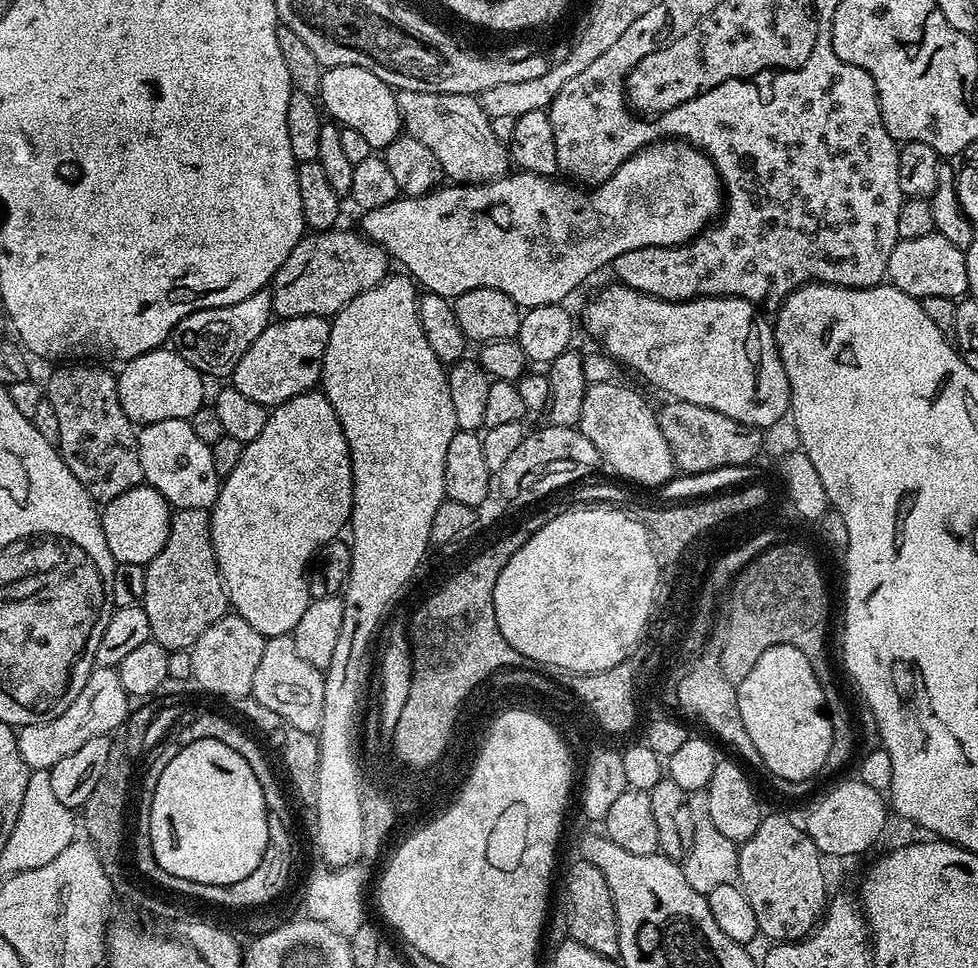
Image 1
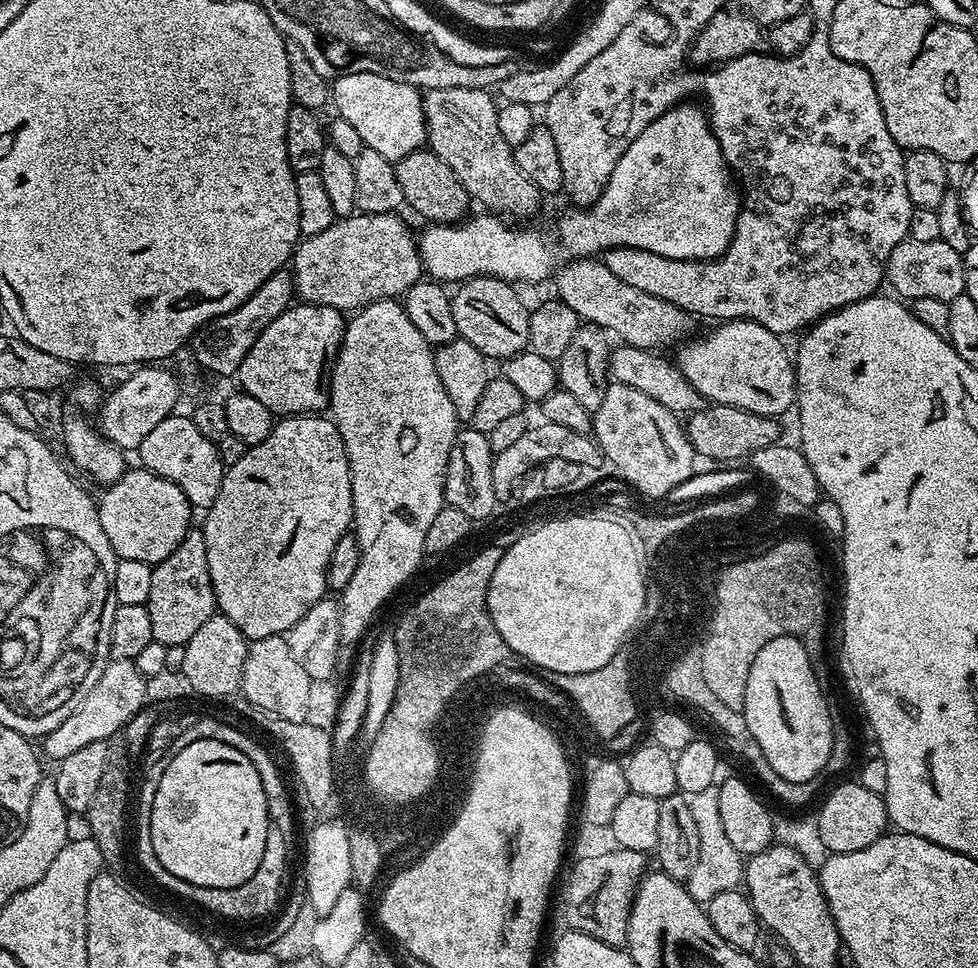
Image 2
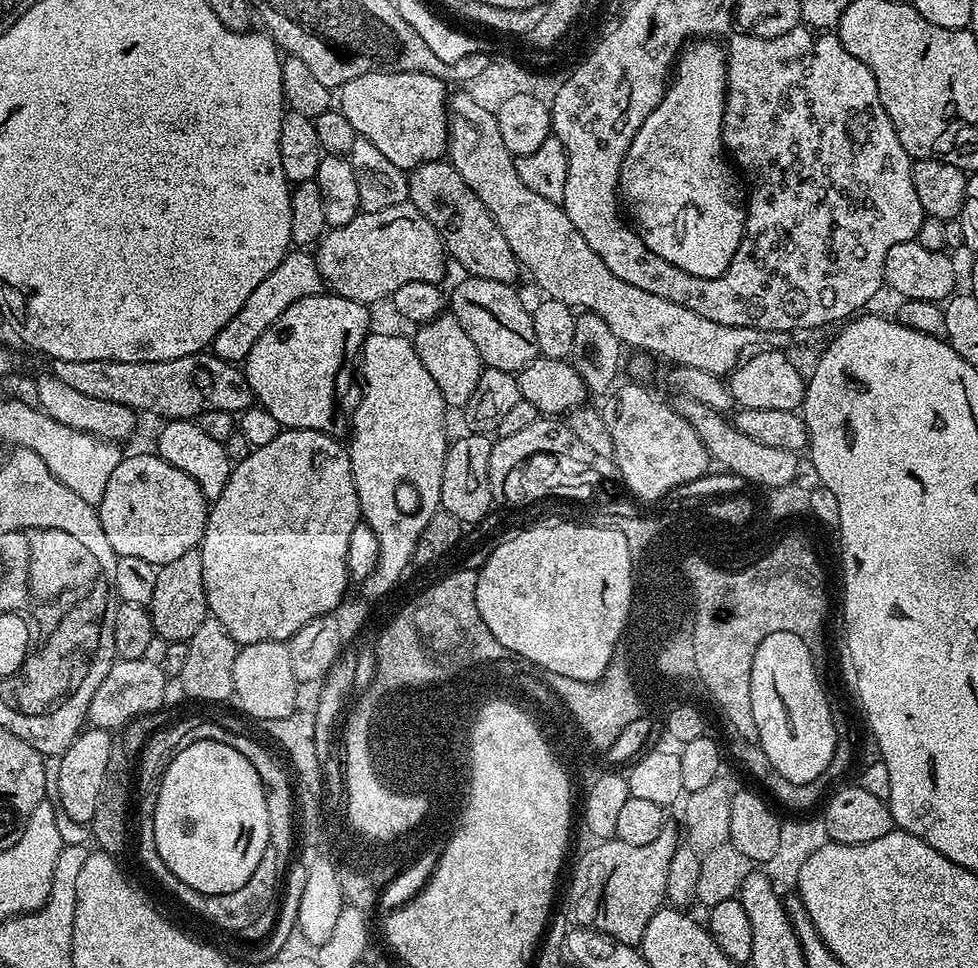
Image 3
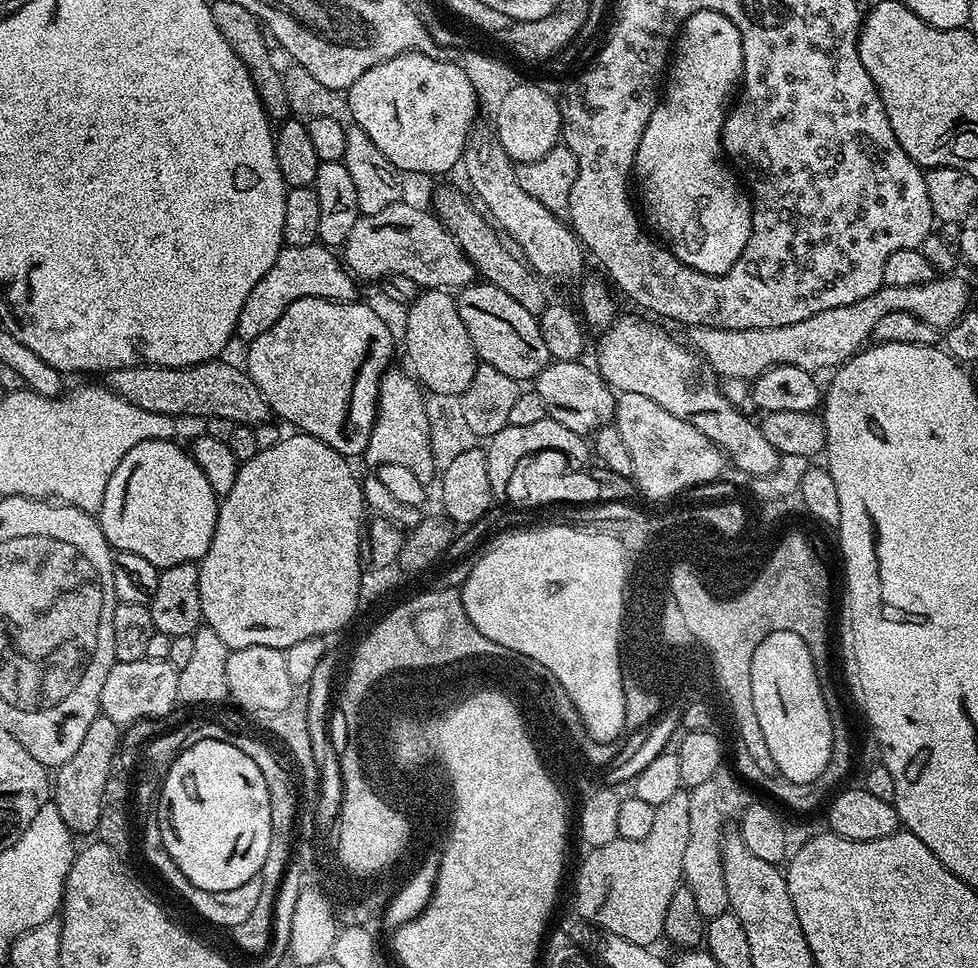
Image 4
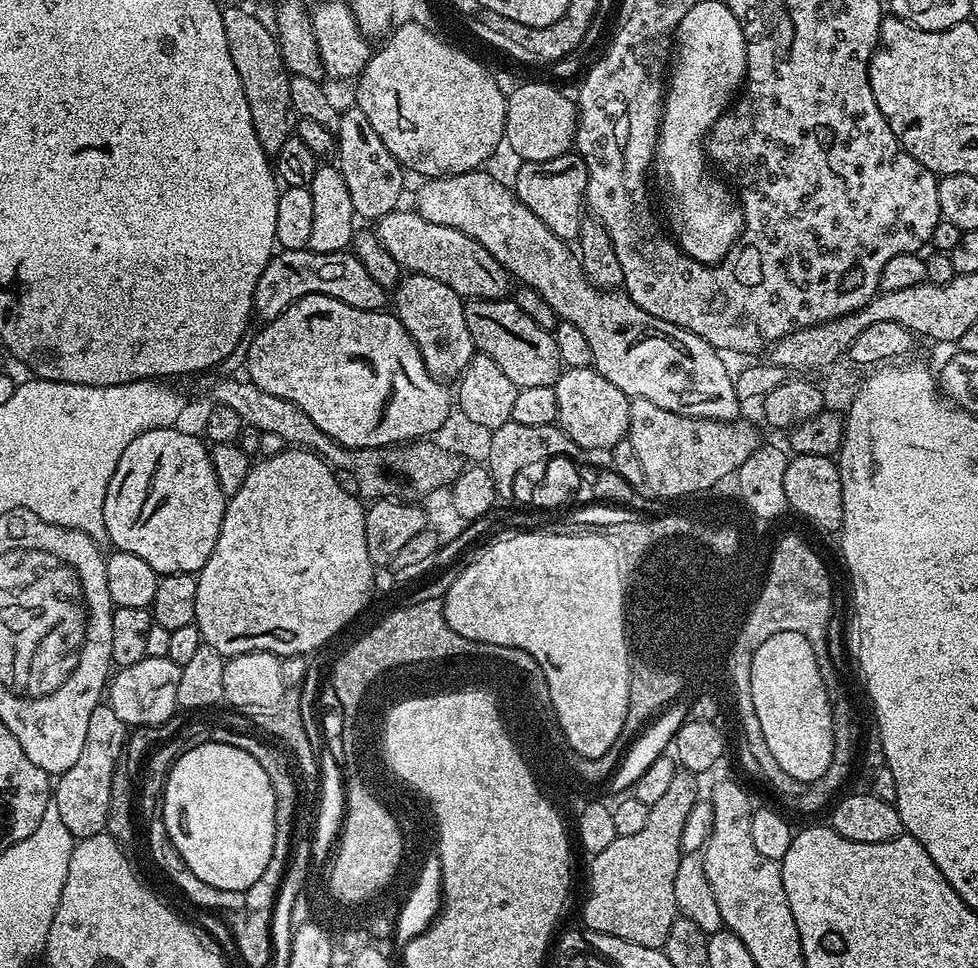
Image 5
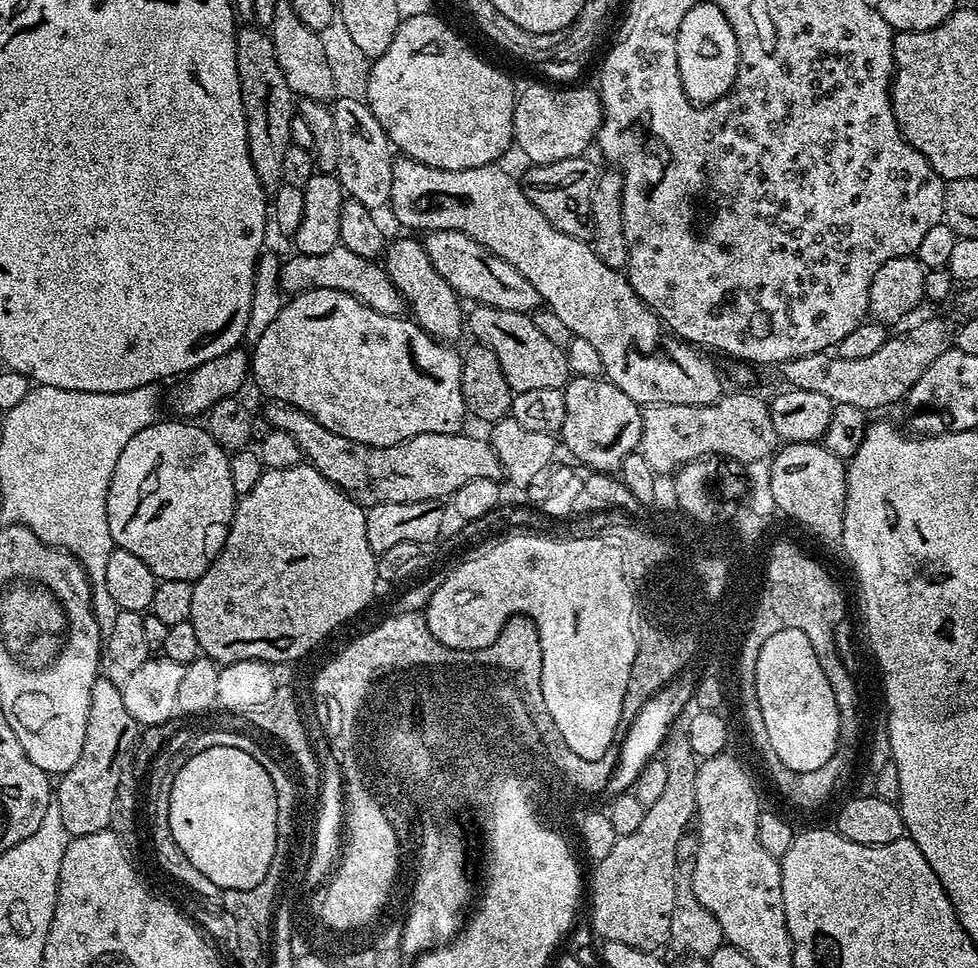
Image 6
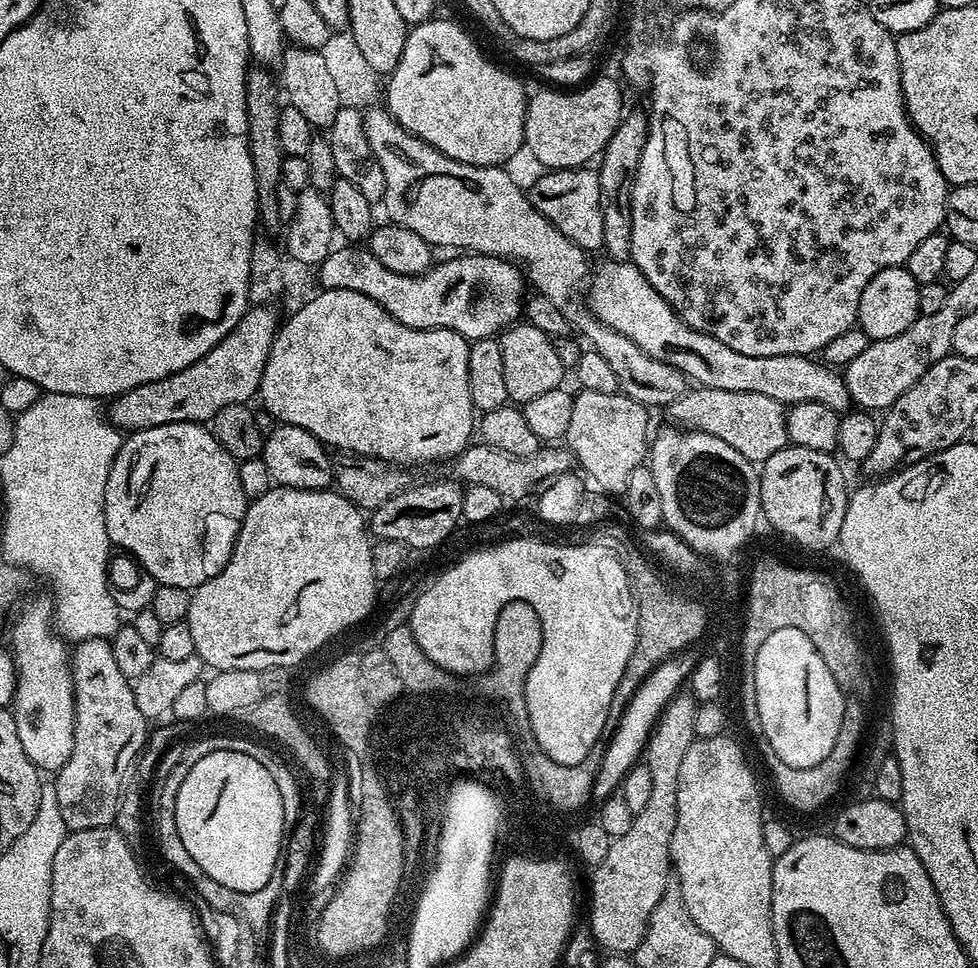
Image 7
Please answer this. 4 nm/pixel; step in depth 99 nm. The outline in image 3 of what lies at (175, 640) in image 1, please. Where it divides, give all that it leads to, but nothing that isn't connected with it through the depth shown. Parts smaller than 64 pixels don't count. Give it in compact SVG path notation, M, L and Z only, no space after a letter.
M199 551L181 554L179 558L174 558L174 562L166 562L157 567L150 611L156 635L169 642L188 641L194 630L198 630L198 626L202 626L202 622L209 619L206 586L202 582L202 558Z

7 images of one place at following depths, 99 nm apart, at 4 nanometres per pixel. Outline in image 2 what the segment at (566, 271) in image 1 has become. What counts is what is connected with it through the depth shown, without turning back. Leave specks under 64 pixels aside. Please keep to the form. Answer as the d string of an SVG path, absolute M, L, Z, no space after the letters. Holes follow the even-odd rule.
M676 103L672 108L662 113L654 122L650 122L650 126L646 126L646 130L642 130L642 134L638 134L638 138L634 138L634 142L630 142L630 146L626 146L622 158L618 158L618 162L608 179L608 184L602 190L599 198L593 204L587 205L586 210L580 206L573 207L571 209L573 212L566 213L557 222L556 232L568 243L568 248L572 251L571 255L573 257L592 258L597 254L607 252L610 248L641 248L642 250L650 250L654 254L662 254L662 258L674 258L675 260L716 260L727 250L734 238L734 230L740 217L741 189L738 187L737 181L734 179L734 173L728 167L728 162L723 156L718 138L712 132L707 111L700 104L699 108L698 105L690 103ZM472 214L450 224L429 223L425 227L428 229L419 233L420 261L431 279L463 282L473 276L497 276L499 280L525 280L528 284L536 284L553 275L552 244L542 233L532 228L524 229L524 226L513 226L496 214L483 215Z

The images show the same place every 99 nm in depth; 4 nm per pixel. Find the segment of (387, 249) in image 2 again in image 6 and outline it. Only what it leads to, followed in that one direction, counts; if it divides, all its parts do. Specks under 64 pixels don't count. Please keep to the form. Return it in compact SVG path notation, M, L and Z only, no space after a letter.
M429 232L423 237L422 243L426 254L430 254L430 262L434 262L434 270L438 270L442 278L446 278L457 297L465 301L473 300L471 303L476 306L529 314L541 307L538 290L534 290L534 286L530 286L530 282L526 282L526 278L522 278L522 274L518 274L518 270L514 270L510 262L498 258L498 254L474 242L474 238L461 232Z

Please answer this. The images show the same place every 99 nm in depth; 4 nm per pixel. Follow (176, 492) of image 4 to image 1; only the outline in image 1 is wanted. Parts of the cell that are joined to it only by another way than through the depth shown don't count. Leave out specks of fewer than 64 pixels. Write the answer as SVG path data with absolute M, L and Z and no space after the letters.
M142 483L137 488L126 490L126 494L118 494L118 498L107 501L103 505L100 521L106 534L106 546L110 546L110 554L117 564L148 565L166 546L166 538L170 534L170 522L173 509L158 494L158 490Z

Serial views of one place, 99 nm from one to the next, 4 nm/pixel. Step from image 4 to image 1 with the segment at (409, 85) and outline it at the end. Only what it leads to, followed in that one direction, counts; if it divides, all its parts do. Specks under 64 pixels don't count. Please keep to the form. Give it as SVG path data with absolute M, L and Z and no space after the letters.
M334 66L324 69L322 86L318 93L319 103L323 111L328 112L337 125L358 130L366 142L374 150L383 150L390 142L394 142L402 132L402 121L396 92L382 78L370 74L370 70L362 70L362 66Z

